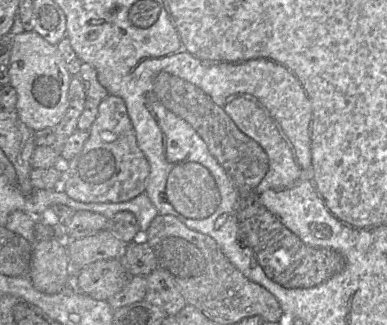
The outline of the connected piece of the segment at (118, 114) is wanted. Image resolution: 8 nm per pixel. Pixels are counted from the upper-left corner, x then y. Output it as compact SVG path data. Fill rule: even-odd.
M109 94L99 103L97 117L82 150L62 166L61 189L77 201L125 202L145 192L149 163L138 146L126 104L121 97Z

